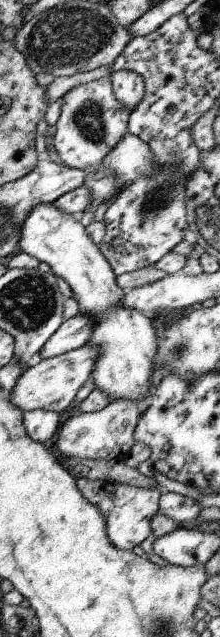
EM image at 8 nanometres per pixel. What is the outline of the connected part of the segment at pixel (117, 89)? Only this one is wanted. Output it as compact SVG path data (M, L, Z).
M114 71L109 75L112 95L116 99L116 103L120 103L126 109L132 111L136 105L142 101L144 95L144 87L142 77L138 73L132 71Z

